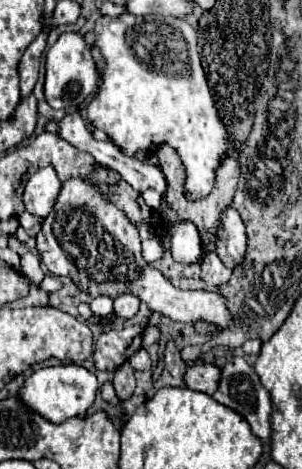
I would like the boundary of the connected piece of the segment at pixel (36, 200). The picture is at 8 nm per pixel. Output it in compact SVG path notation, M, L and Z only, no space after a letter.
M53 165L39 169L35 175L31 175L31 179L25 185L25 193L23 193L25 209L31 211L35 217L45 219L53 211L59 189L61 189L61 181Z

